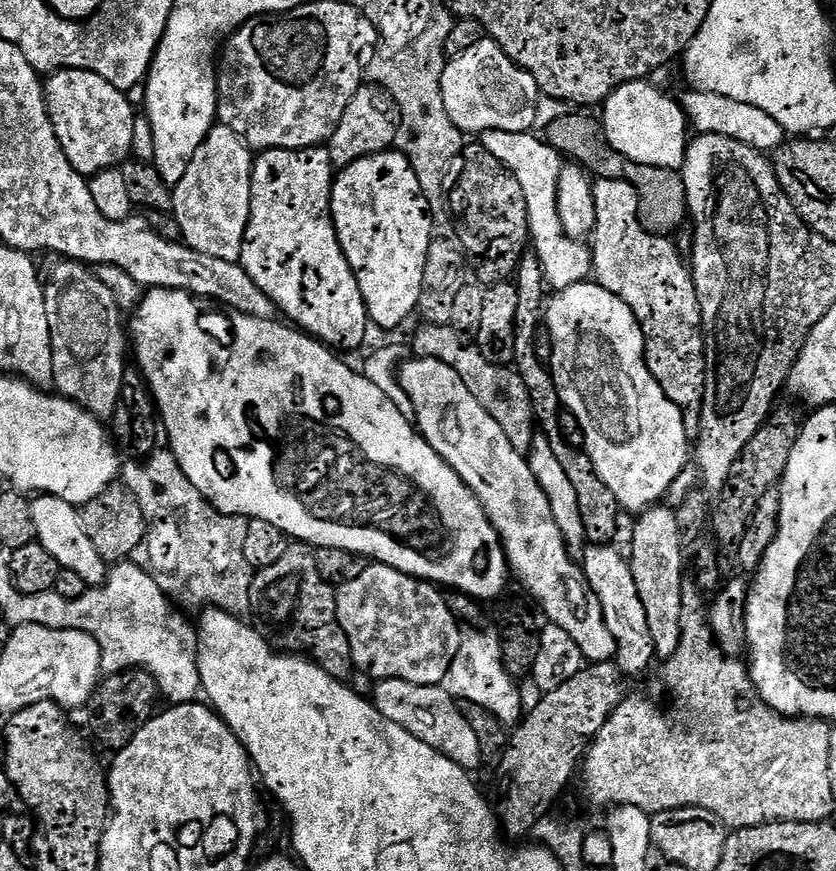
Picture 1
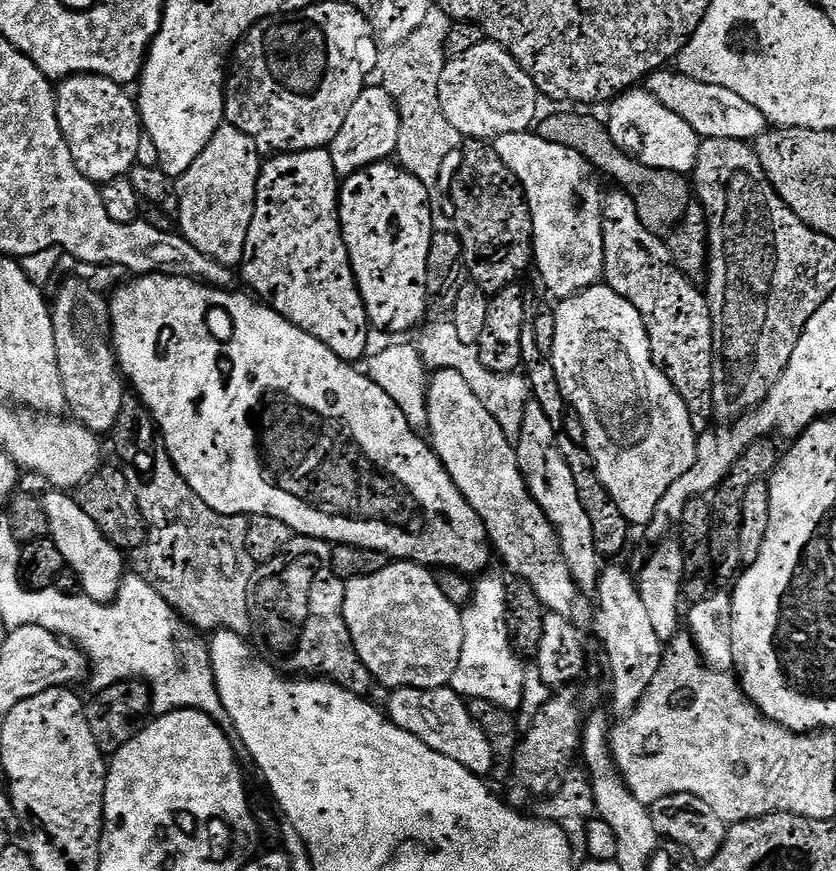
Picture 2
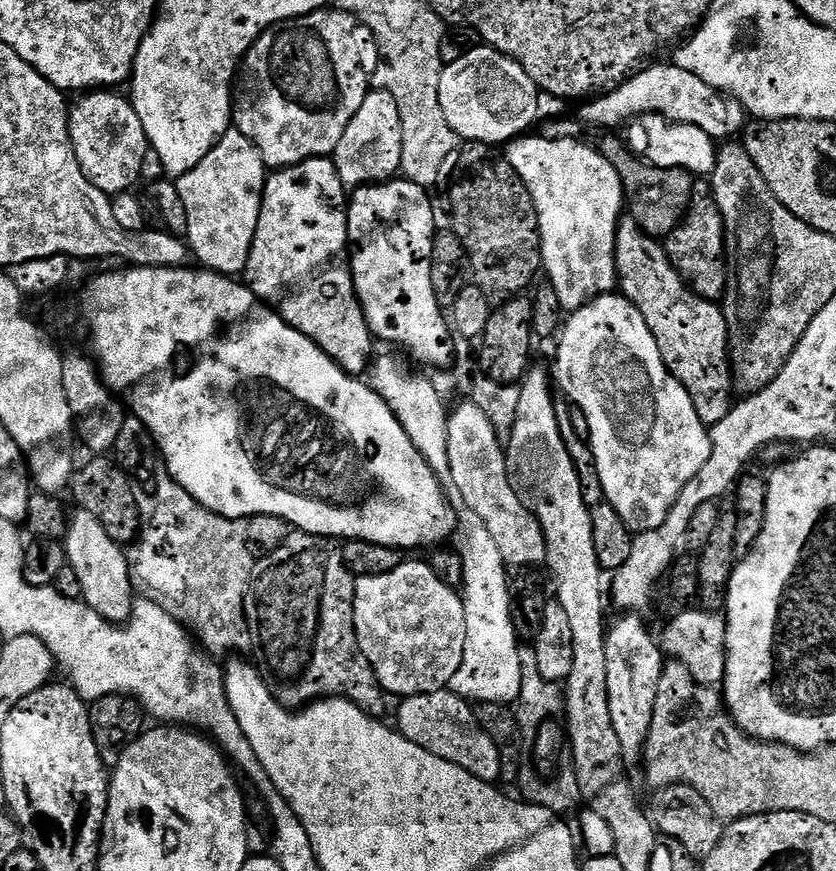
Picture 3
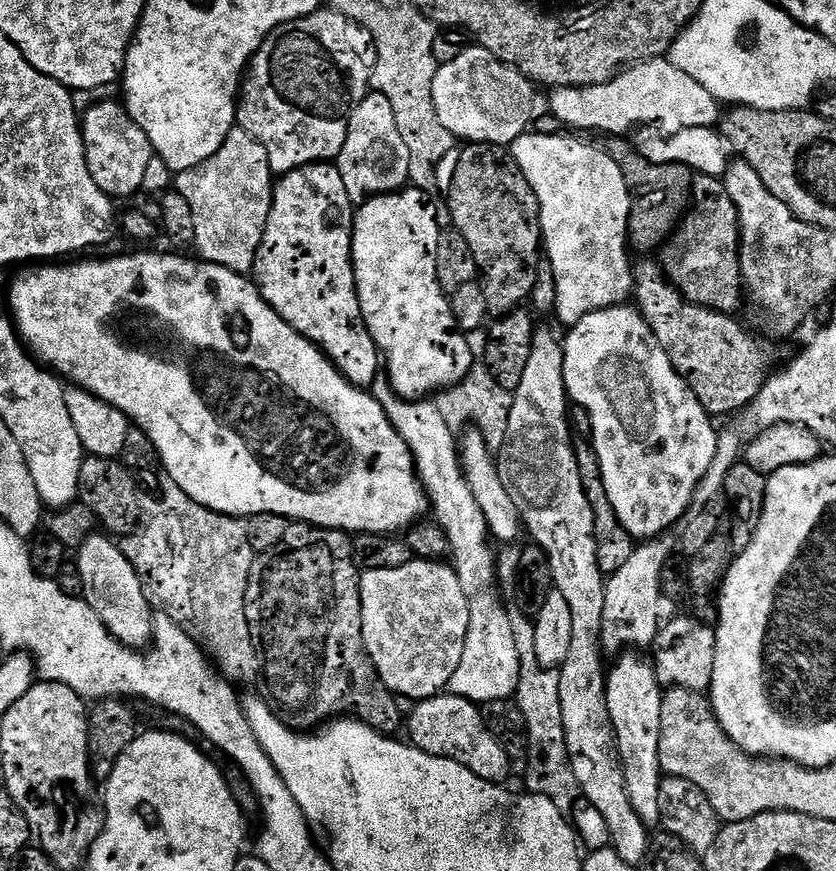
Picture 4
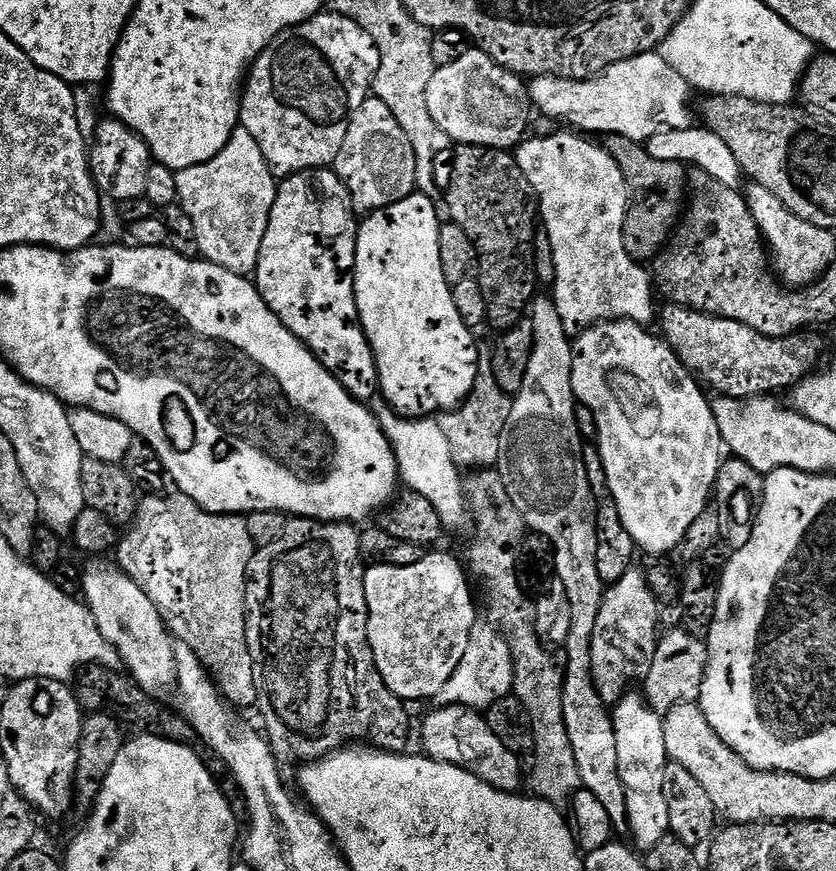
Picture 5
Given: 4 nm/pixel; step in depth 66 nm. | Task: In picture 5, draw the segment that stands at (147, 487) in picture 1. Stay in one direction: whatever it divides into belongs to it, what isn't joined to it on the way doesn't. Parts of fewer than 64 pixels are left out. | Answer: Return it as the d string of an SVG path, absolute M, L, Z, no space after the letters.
M172 486L139 501L136 519L127 532L128 537L123 537L114 549L120 571L138 582L146 598L154 602L169 633L202 661L224 699L237 710L255 709L258 690L254 686L244 609L254 545L245 517L208 512Z

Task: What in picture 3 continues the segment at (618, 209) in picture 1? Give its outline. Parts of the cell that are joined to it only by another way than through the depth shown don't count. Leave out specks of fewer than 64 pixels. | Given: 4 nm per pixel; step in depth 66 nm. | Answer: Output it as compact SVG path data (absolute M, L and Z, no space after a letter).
M631 218L621 219L616 230L616 274L619 291L638 309L642 318L646 318L646 326L650 326L650 334L654 334L654 342L658 342L662 362L670 370L670 374L678 378L682 386L686 386L686 394L690 394L690 402L694 402L698 418L709 426L722 422L734 403L734 377L730 367L728 327L724 321L723 307L697 296L668 260L663 243L647 236Z

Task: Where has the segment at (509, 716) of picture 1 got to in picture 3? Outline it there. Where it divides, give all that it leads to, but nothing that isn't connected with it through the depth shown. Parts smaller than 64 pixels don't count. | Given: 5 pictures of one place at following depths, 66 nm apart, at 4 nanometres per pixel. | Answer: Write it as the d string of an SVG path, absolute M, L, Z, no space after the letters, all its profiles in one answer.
M459 509L458 540L459 536L458 551L464 567L462 599L466 610L466 650L450 691L469 702L512 706L519 701L522 690L522 644L510 610L510 568L504 563L494 538L490 538L490 530L486 530L482 518L478 518L474 510Z

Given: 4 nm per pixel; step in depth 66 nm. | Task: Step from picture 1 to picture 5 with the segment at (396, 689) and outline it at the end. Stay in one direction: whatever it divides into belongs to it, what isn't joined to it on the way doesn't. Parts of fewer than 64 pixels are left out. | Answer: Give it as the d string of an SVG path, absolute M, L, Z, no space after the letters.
M440 706L424 720L424 748L429 760L453 764L499 792L515 793L520 784L521 757L516 756L490 730L487 719L479 711L463 706Z

